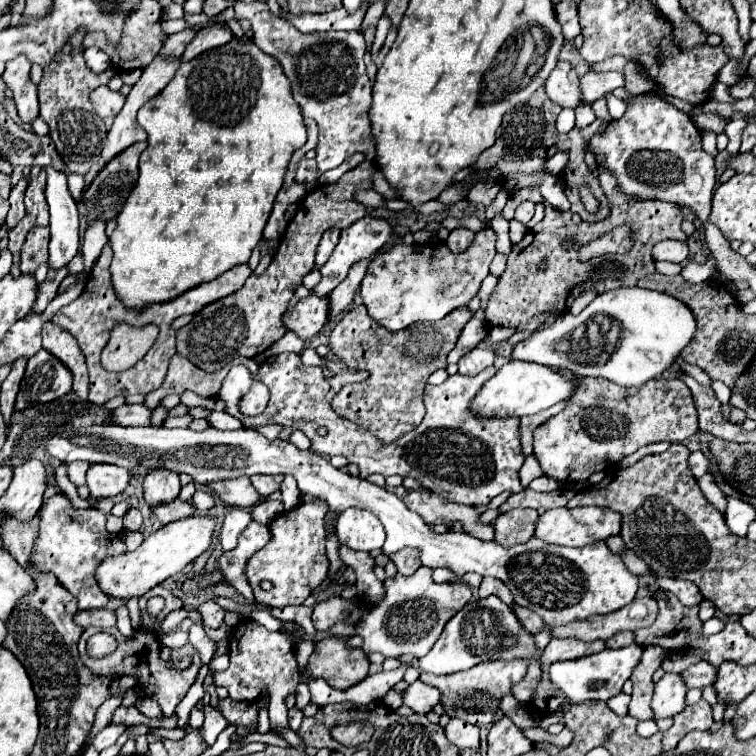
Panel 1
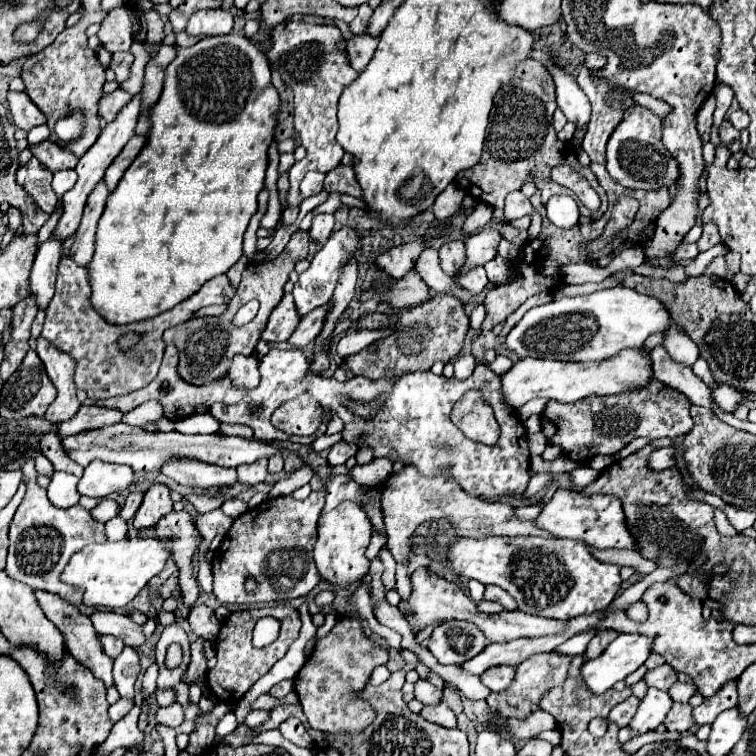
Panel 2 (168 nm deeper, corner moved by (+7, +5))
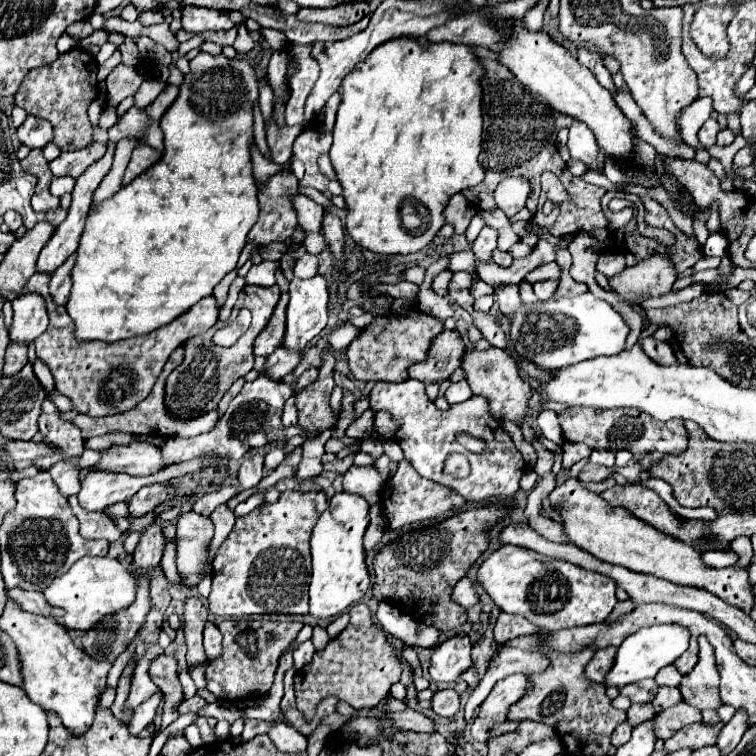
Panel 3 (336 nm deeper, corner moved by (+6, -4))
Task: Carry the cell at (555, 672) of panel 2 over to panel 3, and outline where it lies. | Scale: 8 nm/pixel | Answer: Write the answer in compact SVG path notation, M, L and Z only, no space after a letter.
M511 674L503 680L499 680L491 694L483 700L479 706L479 714L475 716L471 724L471 736L477 742L489 740L489 730L501 722L507 720L507 712L511 704L519 702L525 694L529 694L533 688L531 680L525 674Z

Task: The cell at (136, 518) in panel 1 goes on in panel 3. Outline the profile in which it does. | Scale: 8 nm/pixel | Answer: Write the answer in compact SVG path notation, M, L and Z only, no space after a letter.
M153 484L153 486L145 486L141 488L131 500L129 500L129 514L133 518L145 516L147 512L155 510L161 502L169 500L173 496L173 490L169 486L163 484Z

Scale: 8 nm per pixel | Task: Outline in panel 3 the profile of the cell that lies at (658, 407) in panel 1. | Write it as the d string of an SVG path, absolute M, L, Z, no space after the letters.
M567 408L557 414L563 430L563 440L573 444L587 444L593 450L629 450L633 454L679 454L687 448L687 430L683 420L659 422L653 416L635 410L635 408L617 408L617 410L593 410L593 408Z

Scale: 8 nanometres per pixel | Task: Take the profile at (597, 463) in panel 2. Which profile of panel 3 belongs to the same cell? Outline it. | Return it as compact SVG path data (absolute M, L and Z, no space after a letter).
M593 450L589 456L589 461L610 468L615 464L615 455L610 450Z

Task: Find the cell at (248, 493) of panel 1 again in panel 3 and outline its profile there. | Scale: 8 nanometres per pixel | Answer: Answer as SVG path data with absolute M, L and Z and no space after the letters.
M133 440L127 448L109 448L93 468L127 472L131 476L149 476L165 470L167 466L163 464L163 454L157 444Z

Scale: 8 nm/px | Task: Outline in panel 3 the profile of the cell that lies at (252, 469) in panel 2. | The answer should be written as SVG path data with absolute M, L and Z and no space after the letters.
M255 454L255 456L245 458L241 468L239 468L239 476L237 478L239 478L239 484L241 484L243 490L255 488L263 478L263 456Z

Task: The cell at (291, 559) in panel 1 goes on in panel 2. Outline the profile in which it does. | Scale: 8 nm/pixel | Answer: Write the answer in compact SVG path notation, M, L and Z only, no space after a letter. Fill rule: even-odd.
M312 491L306 499L270 497L258 507L248 509L234 519L232 529L220 543L212 559L214 597L222 605L254 605L270 601L286 601L306 597L320 583L312 559L316 539L316 521L324 509L324 491ZM252 577L258 583L256 591L246 591L244 583Z

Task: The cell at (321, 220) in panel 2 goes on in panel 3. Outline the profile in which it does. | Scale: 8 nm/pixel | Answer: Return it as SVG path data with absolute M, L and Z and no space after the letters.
M297 194L293 198L293 204L297 208L297 214L299 214L297 218L299 218L299 224L303 226L303 230L305 232L321 232L325 210L303 194Z

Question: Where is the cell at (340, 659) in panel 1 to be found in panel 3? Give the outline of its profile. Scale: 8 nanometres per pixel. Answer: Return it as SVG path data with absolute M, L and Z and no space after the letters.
M355 604L349 610L349 616L347 628L329 640L323 650L315 652L313 662L295 674L297 710L305 720L315 718L319 702L327 696L337 696L353 708L373 708L389 694L389 686L397 682L403 672L399 654L387 642L383 630L373 622L369 608L365 604Z

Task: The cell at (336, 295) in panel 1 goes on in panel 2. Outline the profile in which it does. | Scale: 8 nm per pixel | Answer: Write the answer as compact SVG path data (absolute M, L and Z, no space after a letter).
M322 305L322 307L314 309L312 313L308 313L308 315L298 323L294 335L288 339L288 345L290 345L290 347L296 347L296 349L302 349L302 347L306 347L310 341L314 341L316 335L320 333L320 329L322 329L322 323L324 323L326 313L328 313L328 307L326 307L326 305Z

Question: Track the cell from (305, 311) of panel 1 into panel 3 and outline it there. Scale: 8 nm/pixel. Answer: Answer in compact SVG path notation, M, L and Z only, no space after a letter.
M283 292L281 300L269 320L269 324L265 326L265 330L257 336L255 340L255 356L269 356L271 352L275 352L285 338L285 310L289 304L289 294Z

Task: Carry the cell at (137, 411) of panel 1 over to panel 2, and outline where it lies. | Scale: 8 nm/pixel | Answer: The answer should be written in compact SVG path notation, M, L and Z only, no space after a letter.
M82 405L78 415L72 417L70 421L60 423L56 433L58 433L58 439L64 439L80 431L92 431L92 429L102 429L106 425L114 425L120 419L122 419L120 411L106 409L106 407L94 407L94 405Z

